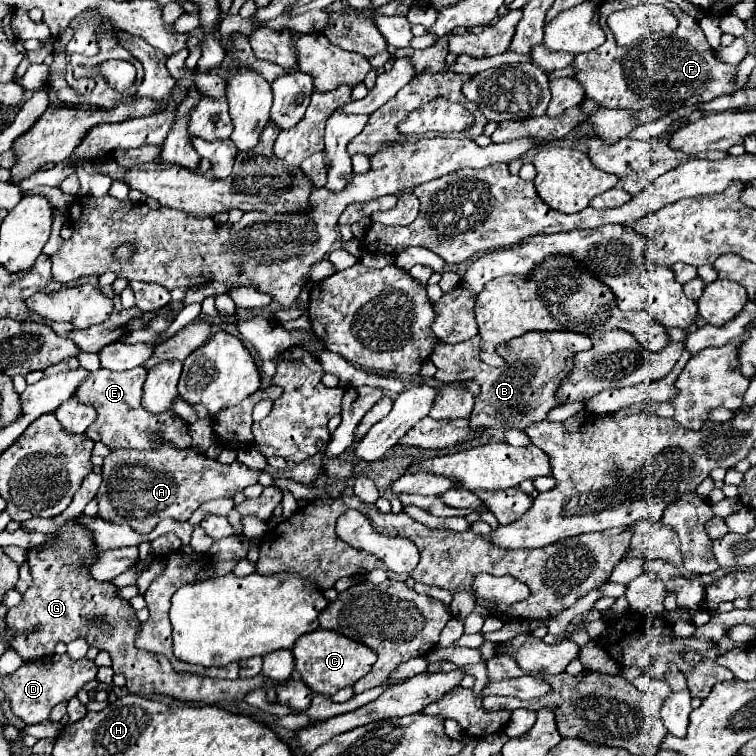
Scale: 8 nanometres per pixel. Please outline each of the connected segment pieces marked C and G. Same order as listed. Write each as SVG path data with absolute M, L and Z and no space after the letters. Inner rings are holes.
M322 628L300 636L292 648L292 654L296 670L300 678L306 682L306 686L324 696L332 696L340 688L352 686L362 676L366 676L376 662L376 652L372 652L368 646L354 642L342 634L336 634L334 630L322 630Z
M70 520L56 536L56 548L48 548L48 552L30 552L28 564L32 572L32 584L22 594L22 602L16 608L10 608L6 614L6 626L16 632L10 646L24 658L36 660L54 654L54 646L58 642L72 642L76 638L84 638L90 646L98 650L106 650L112 656L112 668L116 674L126 676L126 688L132 694L170 694L178 700L198 700L204 704L216 704L222 700L242 700L254 688L264 688L264 682L272 682L266 676L256 678L238 678L238 680L216 680L194 674L178 674L172 670L168 658L156 656L154 652L140 652L134 646L136 632L140 630L140 622L136 620L136 612L130 608L128 600L116 596L116 586L110 582L88 580L84 572L80 572L80 564L88 564L96 552L88 548L88 536L76 528L76 522ZM100 618L102 624L94 624L92 620Z

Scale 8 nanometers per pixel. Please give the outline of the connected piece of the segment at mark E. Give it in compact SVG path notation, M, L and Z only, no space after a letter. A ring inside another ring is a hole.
M142 366L124 370L124 372L112 372L112 370L96 370L90 372L90 376L76 388L74 398L82 404L90 404L96 408L98 418L94 424L88 426L86 436L92 438L94 442L106 444L110 450L114 448L142 448L148 450L156 440L166 440L174 448L190 448L192 438L188 434L186 422L174 414L174 412L164 412L160 416L152 416L150 412L144 412L140 398L142 398L142 384L146 380L146 370Z

